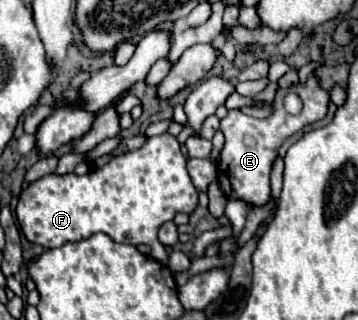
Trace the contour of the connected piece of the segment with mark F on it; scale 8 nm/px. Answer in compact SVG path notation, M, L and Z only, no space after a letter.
M169 132L147 138L147 142L123 156L111 158L103 168L85 176L43 176L21 192L17 204L17 220L27 240L45 248L59 248L65 242L87 240L103 232L121 244L147 244L157 262L167 262L157 232L163 222L173 220L177 212L191 214L199 204L199 192L191 184L187 158L179 150L179 142Z

